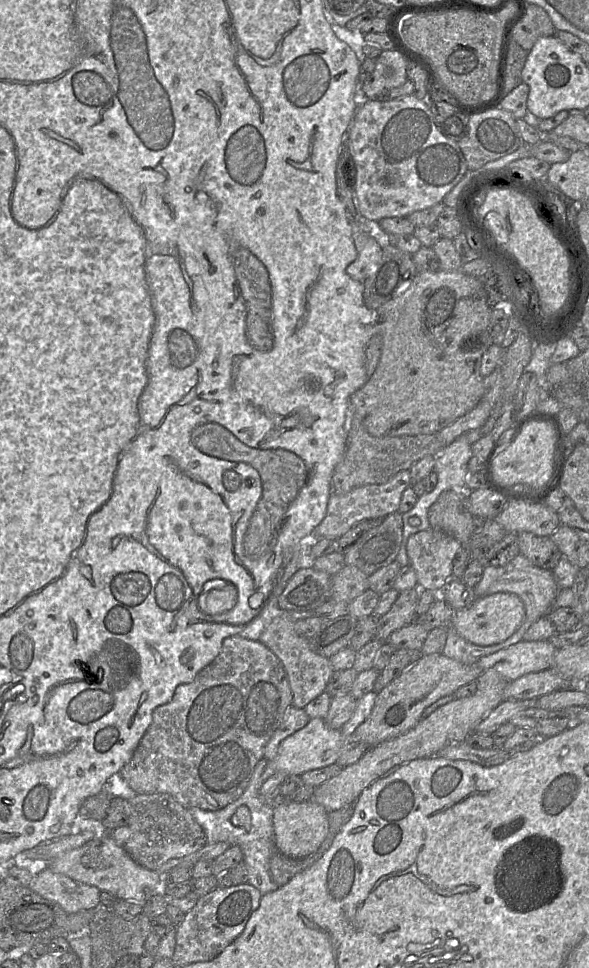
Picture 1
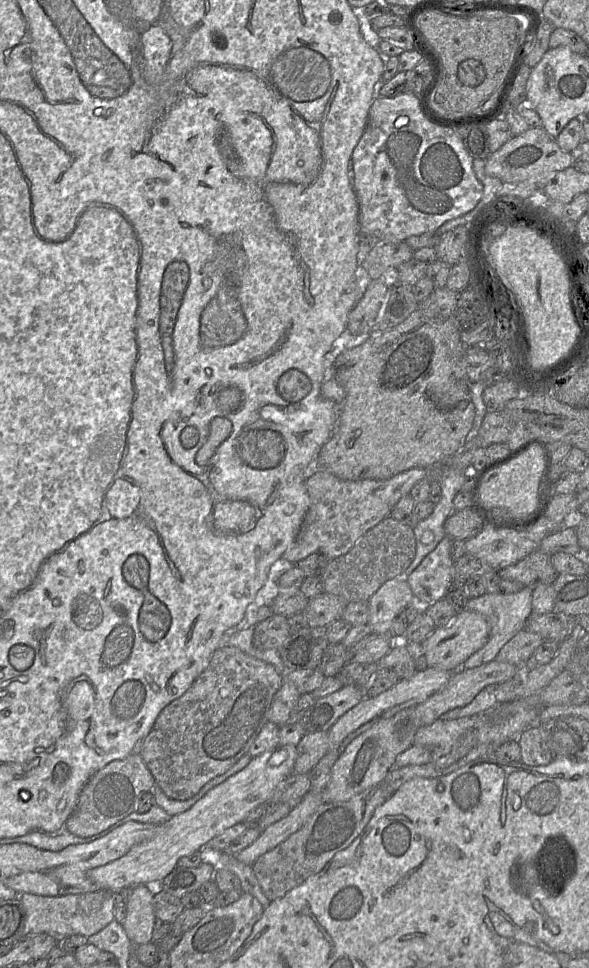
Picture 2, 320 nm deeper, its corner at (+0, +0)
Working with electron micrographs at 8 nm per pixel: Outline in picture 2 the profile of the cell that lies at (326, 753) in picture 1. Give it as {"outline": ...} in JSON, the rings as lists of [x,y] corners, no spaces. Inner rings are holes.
{"outline":[[[294,745],[278,746],[252,758],[244,769],[211,789],[189,810],[159,824],[152,839],[135,845],[126,855],[111,863],[89,870],[87,877],[100,891],[110,892],[160,883],[177,867],[180,858],[200,851],[226,829],[244,822],[257,806],[269,804],[278,785],[293,773],[296,758],[297,746]]]}

